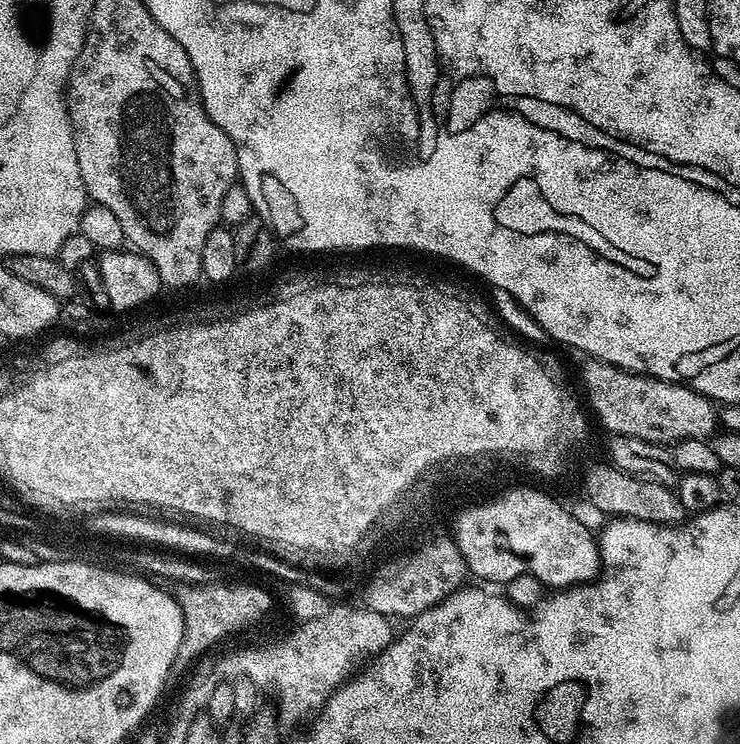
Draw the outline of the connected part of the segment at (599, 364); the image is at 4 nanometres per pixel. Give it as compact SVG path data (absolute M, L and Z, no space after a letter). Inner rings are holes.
M585 359L584 388L588 391L588 400L596 411L602 427L608 434L642 438L646 442L654 442L671 446L682 440L708 440L718 432L718 408L708 397L698 394L685 384L672 384L669 380L659 380L653 376L640 376L637 372L627 372L607 364L601 360Z

